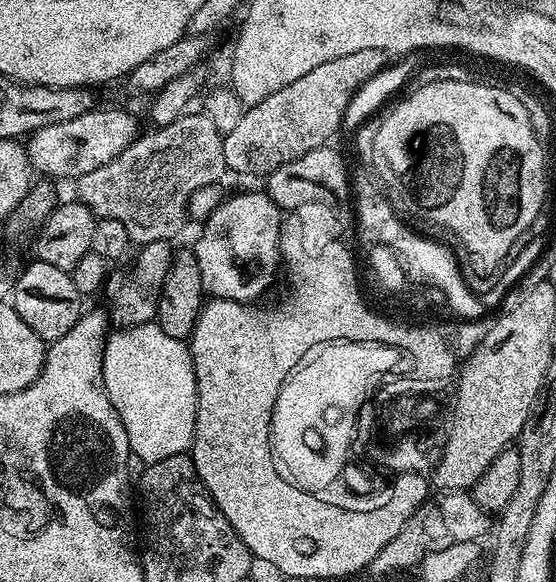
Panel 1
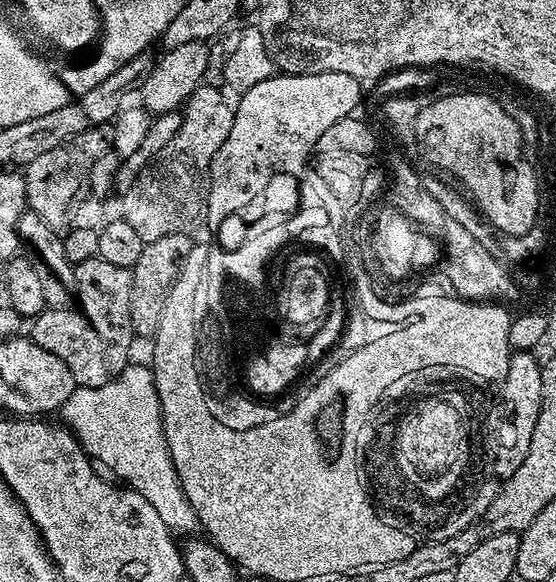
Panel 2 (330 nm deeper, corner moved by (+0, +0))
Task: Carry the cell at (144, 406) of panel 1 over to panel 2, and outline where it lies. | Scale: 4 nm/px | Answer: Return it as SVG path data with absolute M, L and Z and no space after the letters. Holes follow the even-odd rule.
M132 362L120 371L120 375L102 386L93 388L77 386L67 402L64 403L62 415L64 415L63 423L71 428L84 453L92 460L110 466L110 470L114 470L116 479L121 485L142 494L142 498L146 498L146 502L150 502L150 506L154 506L154 510L158 510L162 522L166 522L166 526L171 532L180 534L180 532L197 531L200 528L200 520L194 514L194 506L190 506L190 502L182 490L182 482L178 482L178 470L174 470L174 462L170 458L170 450L162 426L162 410L158 402L158 390L154 386L151 367L144 365L143 368L142 365Z

